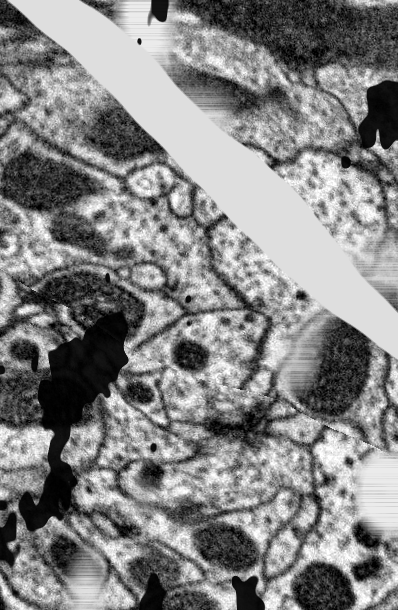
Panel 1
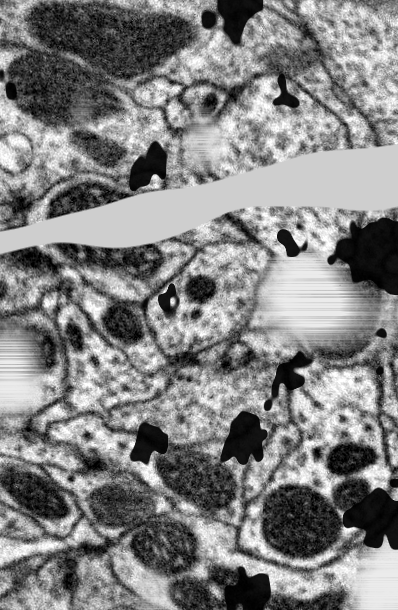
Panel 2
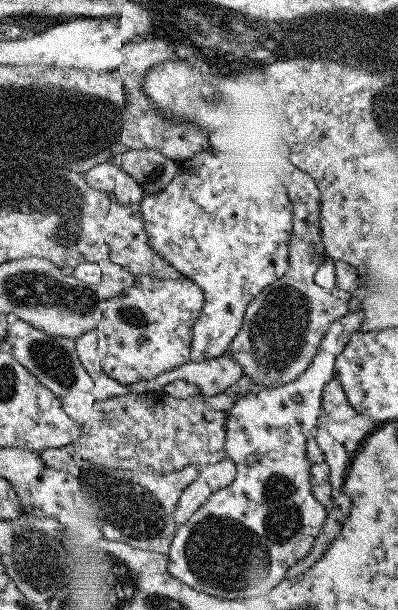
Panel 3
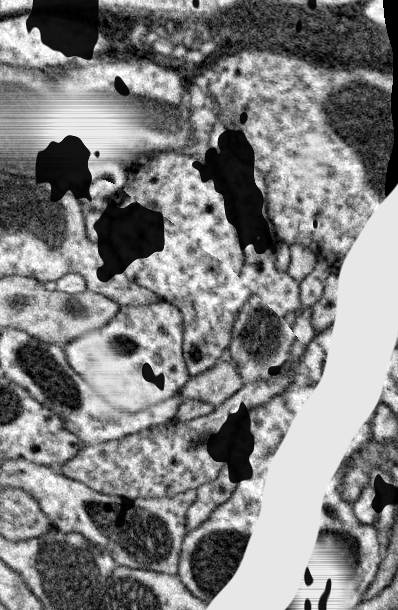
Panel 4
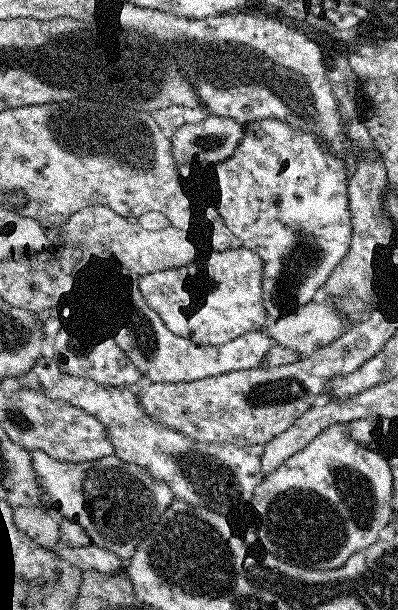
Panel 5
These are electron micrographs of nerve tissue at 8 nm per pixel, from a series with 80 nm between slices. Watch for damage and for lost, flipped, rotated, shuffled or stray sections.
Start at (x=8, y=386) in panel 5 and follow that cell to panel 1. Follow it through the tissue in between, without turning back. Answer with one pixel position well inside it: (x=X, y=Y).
(x=231, y=547)

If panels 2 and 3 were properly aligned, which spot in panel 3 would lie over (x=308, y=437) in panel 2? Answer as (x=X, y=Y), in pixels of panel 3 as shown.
(x=241, y=471)

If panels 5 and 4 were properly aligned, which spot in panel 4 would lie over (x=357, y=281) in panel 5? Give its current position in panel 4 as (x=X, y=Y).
(x=266, y=322)

